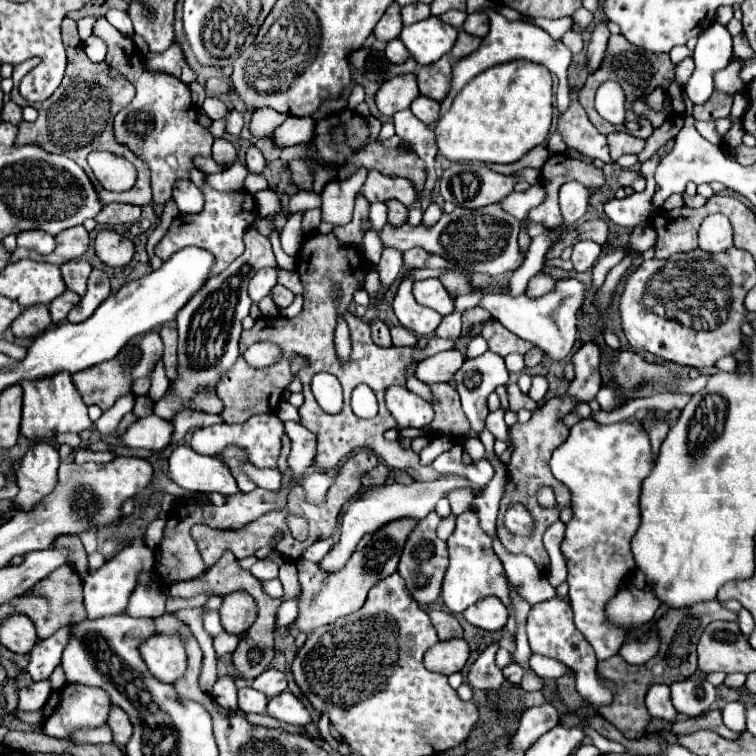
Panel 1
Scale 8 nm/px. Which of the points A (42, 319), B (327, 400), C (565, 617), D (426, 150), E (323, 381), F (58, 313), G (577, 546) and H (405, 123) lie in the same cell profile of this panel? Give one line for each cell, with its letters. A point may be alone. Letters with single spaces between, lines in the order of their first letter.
A
B E
C
D H
F
G

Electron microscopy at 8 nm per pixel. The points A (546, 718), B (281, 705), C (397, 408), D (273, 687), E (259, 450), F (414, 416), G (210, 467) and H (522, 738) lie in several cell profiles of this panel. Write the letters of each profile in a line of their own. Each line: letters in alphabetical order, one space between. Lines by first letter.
A H
B
C F
D
E
G

